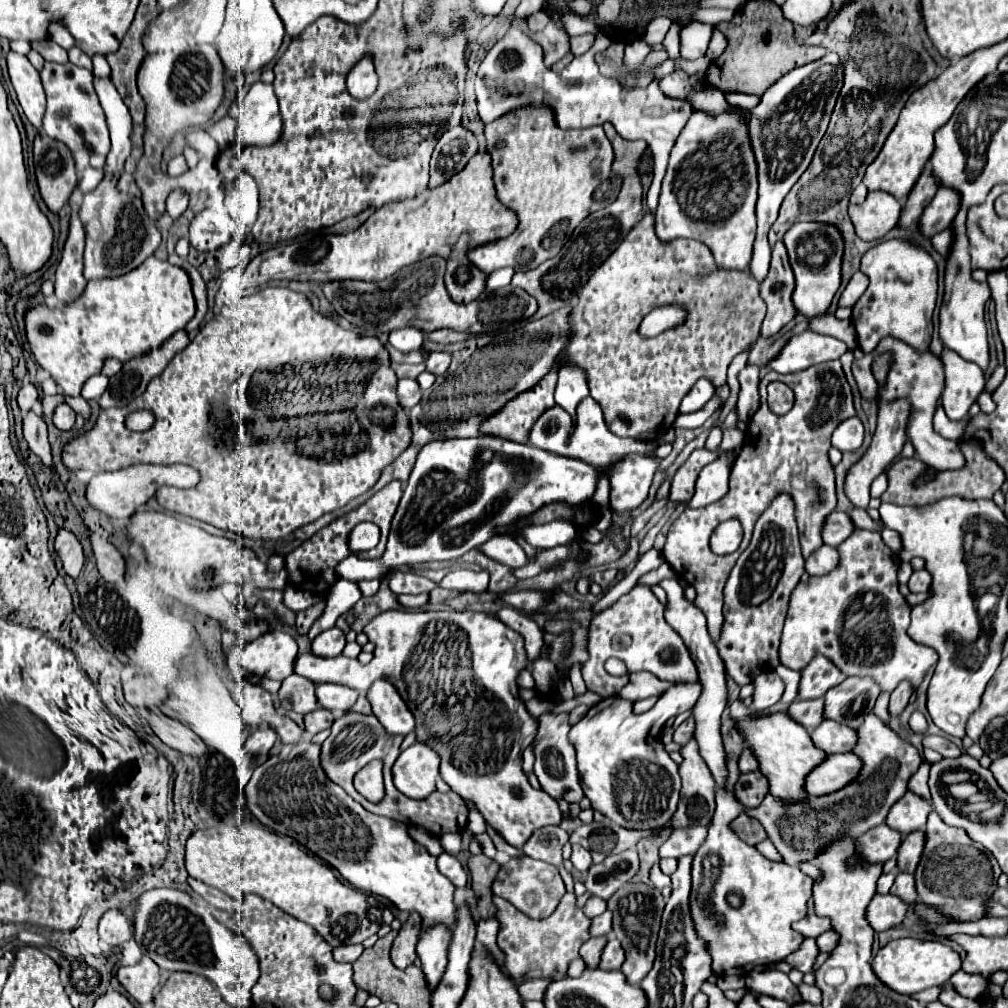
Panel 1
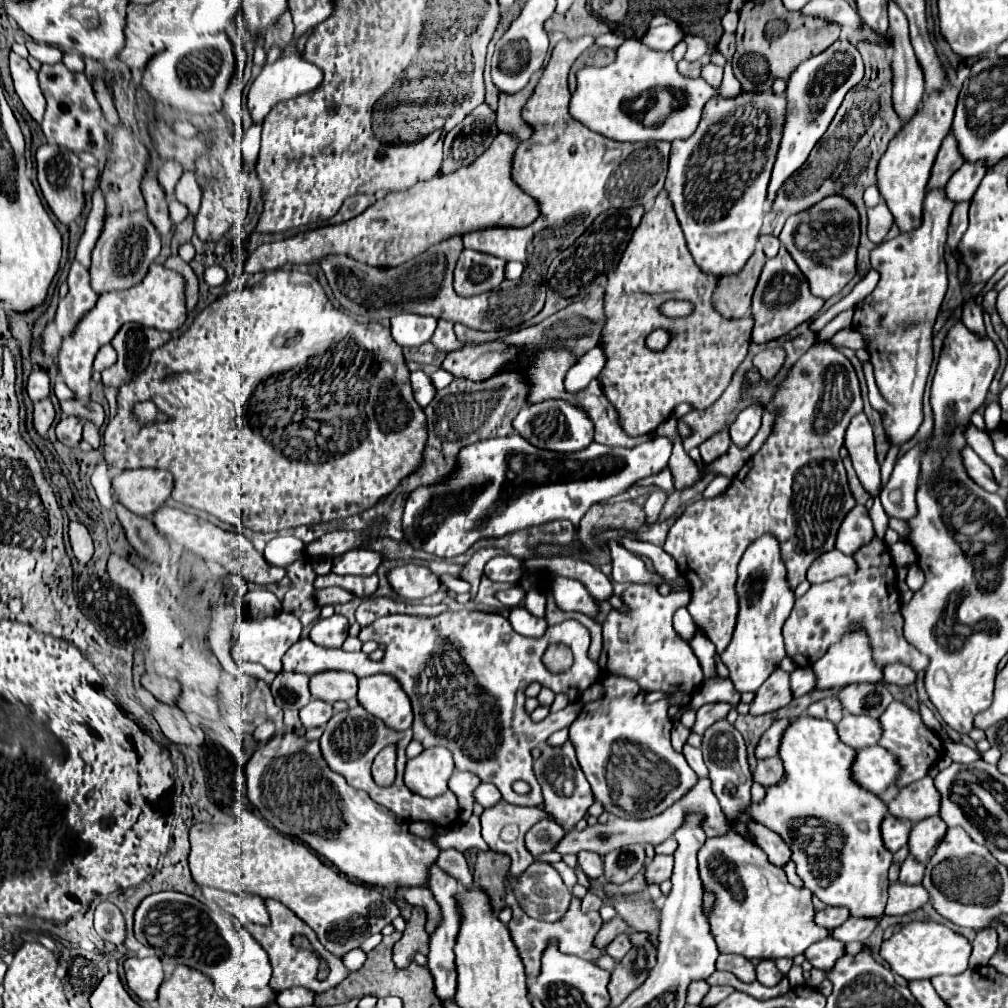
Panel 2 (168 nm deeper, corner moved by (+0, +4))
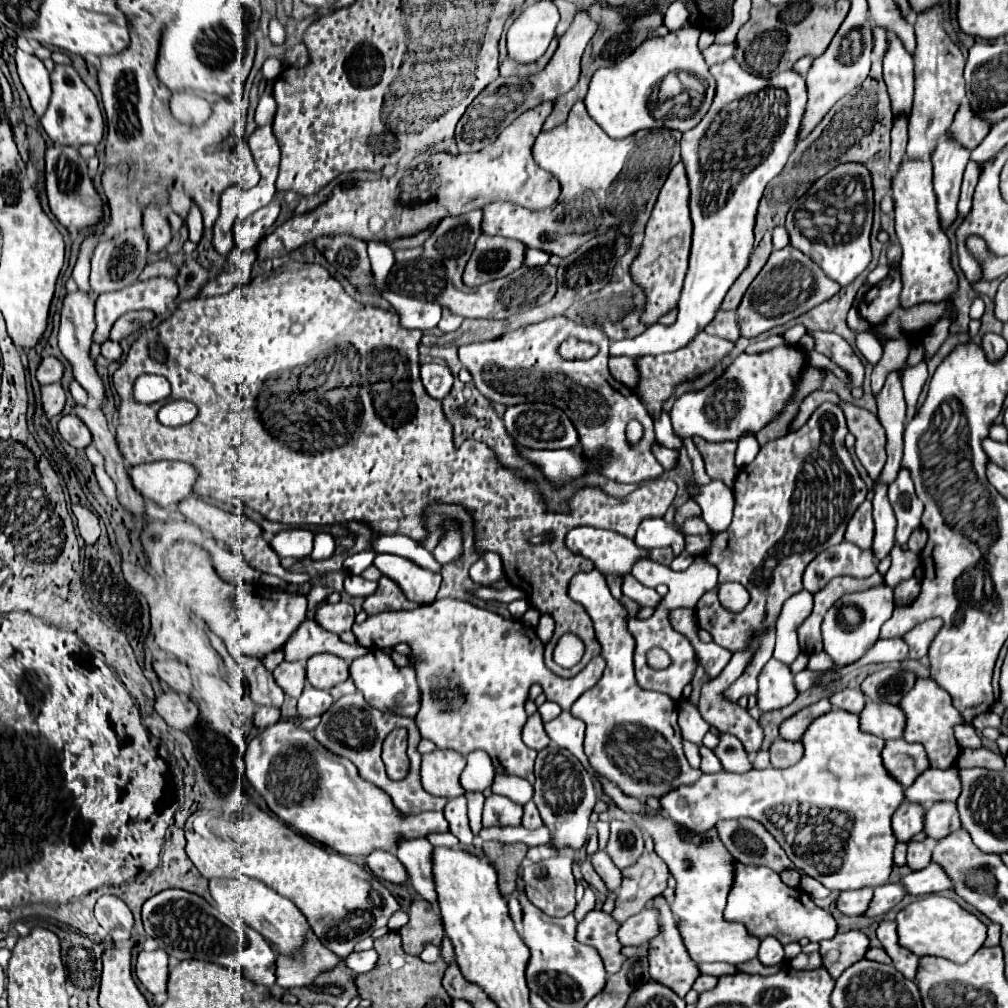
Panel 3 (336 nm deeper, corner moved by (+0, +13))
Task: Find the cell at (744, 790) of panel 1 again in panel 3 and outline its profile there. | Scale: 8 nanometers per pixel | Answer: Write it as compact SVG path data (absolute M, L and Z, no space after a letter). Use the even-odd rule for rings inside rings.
M776 739L776 741L770 745L772 767L778 767L778 769L796 765L802 755L804 755L802 741L784 741L784 739Z

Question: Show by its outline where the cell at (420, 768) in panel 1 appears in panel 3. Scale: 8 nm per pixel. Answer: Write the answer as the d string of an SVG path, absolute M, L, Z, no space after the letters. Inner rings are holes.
M436 749L422 755L422 785L436 797L454 799L464 795L460 773L466 767L466 757L452 749Z

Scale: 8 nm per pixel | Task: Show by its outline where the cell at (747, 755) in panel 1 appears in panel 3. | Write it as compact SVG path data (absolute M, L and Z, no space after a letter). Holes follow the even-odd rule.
M822 699L822 701L806 707L806 709L802 709L800 713L796 713L794 717L790 717L788 721L784 721L784 723L780 725L780 737L788 739L788 741L798 741L798 739L804 735L804 731L808 729L808 725L810 725L816 717L820 717L820 715L832 711L832 709L834 709L834 707L832 707L832 703L830 703L828 699Z

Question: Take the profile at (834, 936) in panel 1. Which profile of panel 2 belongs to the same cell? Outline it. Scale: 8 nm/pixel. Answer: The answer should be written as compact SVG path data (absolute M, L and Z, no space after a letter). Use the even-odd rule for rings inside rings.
M848 918L842 926L838 926L836 930L832 930L830 936L836 938L836 940L840 940L840 942L852 942L852 940L864 942L872 934L872 930L874 930L874 926L878 922L880 922L880 918L878 920L870 920L870 918Z

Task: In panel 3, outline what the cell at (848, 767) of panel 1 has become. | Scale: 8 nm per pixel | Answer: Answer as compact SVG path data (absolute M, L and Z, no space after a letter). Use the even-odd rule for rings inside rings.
M904 739L888 741L882 759L890 775L900 781L902 787L912 785L912 781L916 781L916 777L930 767L924 747L918 743L906 743Z

